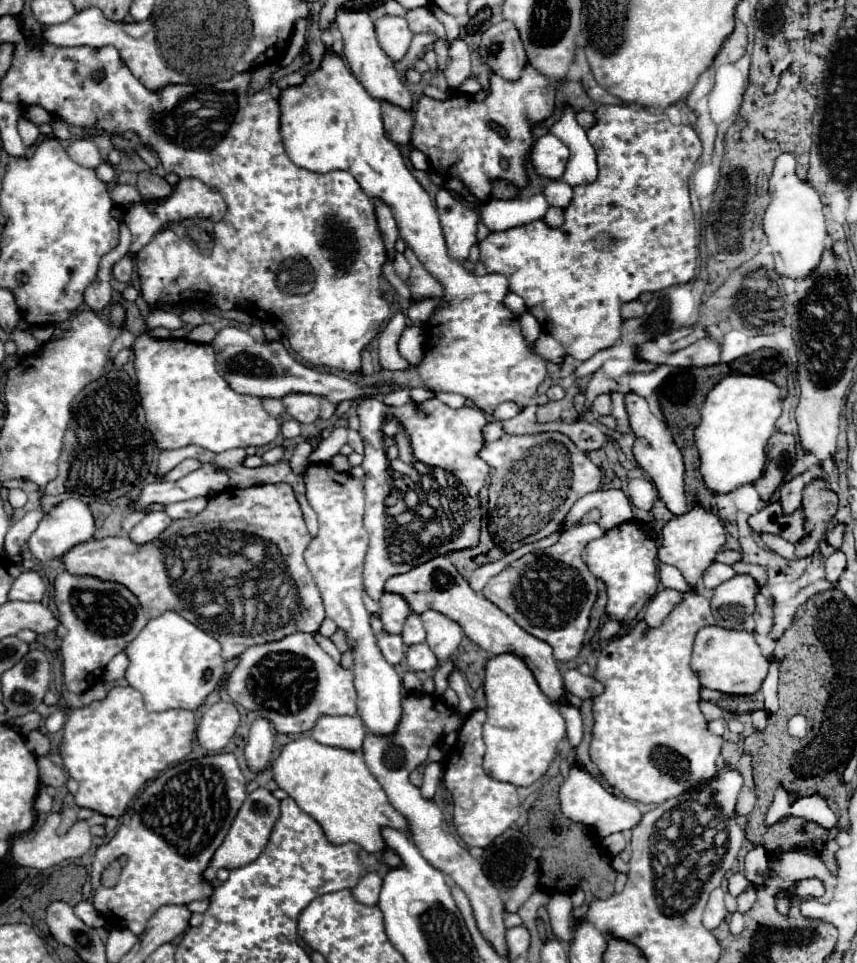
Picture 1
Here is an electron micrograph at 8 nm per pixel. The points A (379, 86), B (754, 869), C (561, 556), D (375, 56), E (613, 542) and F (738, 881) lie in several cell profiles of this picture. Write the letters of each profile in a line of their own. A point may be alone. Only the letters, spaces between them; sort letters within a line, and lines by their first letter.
A D
B
C
E
F

